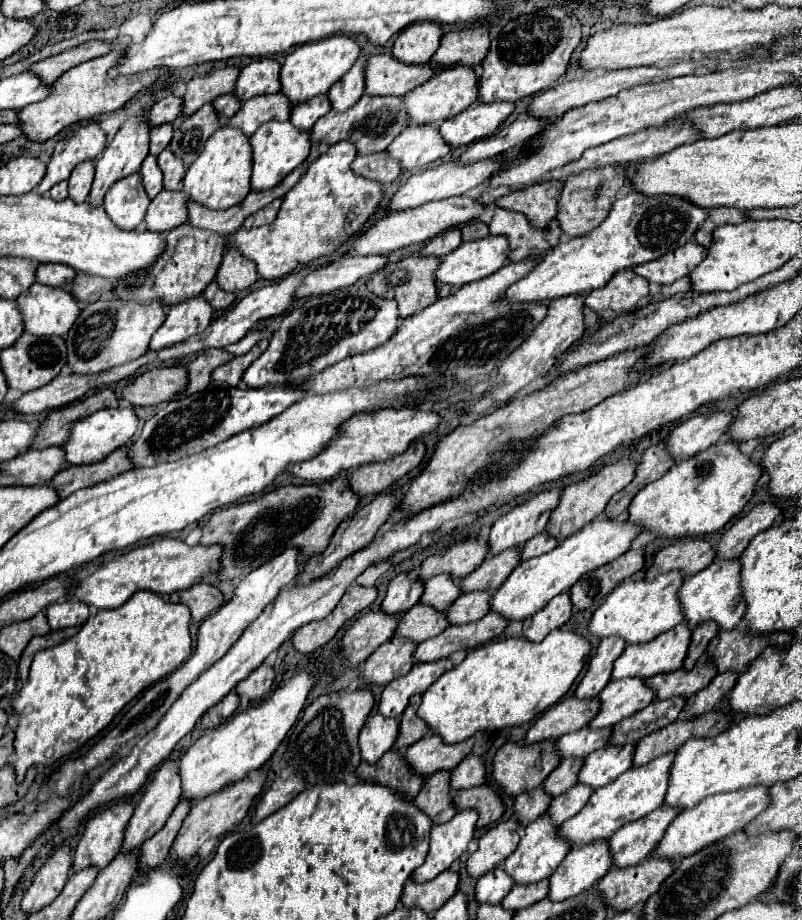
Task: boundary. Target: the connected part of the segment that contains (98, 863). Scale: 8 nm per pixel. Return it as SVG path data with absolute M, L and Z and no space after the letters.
M122 799L116 805L98 811L88 819L82 839L74 851L74 869L84 867L106 867L118 853L124 843L124 831L134 813L136 801Z

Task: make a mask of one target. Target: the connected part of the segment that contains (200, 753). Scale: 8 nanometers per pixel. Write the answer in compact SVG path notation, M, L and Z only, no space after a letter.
M302 671L280 685L276 691L272 691L266 701L234 713L220 727L210 729L206 735L202 735L180 759L180 777L184 789L182 797L198 801L214 791L224 789L232 781L244 779L250 771L260 769L274 755L290 727L298 721L308 693L314 689L316 683L316 675Z

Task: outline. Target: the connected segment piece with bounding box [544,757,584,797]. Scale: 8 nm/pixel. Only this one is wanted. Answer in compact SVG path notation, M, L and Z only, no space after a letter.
M566 757L552 773L550 777L546 777L544 787L548 789L548 793L552 797L558 797L560 793L564 793L566 789L570 789L572 785L578 783L578 773L584 765L584 759L578 757Z

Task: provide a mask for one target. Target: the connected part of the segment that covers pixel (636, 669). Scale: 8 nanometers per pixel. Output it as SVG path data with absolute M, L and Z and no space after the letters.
M680 623L644 645L628 645L622 657L616 659L614 663L612 679L624 677L648 679L656 673L680 669L688 653L690 635L692 631L684 623Z

